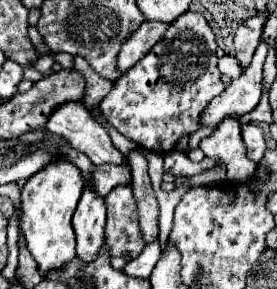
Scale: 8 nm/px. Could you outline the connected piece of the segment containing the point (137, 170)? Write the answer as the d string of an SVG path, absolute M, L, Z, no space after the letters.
M133 151L127 159L129 159L131 171L133 171L131 187L133 187L133 197L137 203L139 227L141 227L145 245L149 245L149 243L157 241L157 235L159 235L159 225L157 225L159 205L157 205L155 193L151 187L151 179L147 173L147 159L137 151Z

